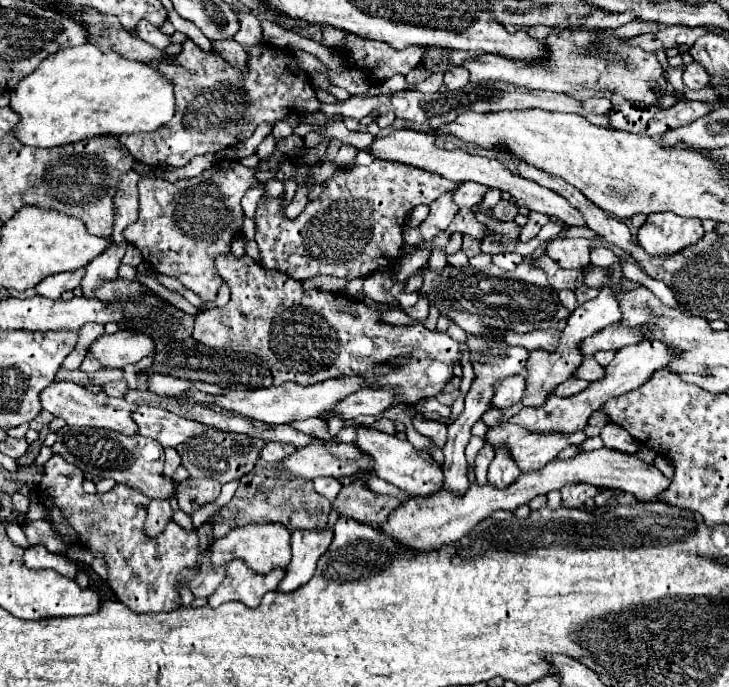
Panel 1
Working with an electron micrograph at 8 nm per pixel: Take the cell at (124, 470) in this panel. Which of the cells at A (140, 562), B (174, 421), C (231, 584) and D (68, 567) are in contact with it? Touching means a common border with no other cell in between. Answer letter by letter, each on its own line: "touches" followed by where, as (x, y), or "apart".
A: touches (69, 461)
B: touches (152, 439)
C: apart
D: apart

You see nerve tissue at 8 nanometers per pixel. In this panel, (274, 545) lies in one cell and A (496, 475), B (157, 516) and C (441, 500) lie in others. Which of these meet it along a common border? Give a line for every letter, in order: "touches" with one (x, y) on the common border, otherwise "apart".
A: apart
B: apart
C: apart

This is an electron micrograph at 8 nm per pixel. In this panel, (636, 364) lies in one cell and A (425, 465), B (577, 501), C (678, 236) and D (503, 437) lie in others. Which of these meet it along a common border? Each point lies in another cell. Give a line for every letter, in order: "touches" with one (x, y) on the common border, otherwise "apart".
A: apart
B: apart
C: apart
D: touches (543, 431)

